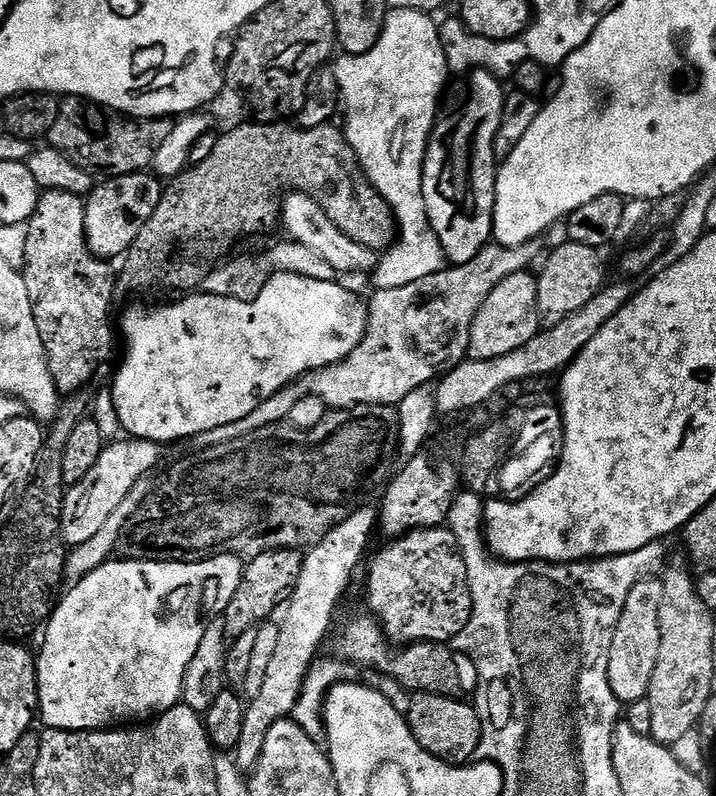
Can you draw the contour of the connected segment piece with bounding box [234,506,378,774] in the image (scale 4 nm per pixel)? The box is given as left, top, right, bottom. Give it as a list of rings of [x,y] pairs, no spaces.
[[[365,506],[346,518],[346,522],[334,526],[334,530],[330,530],[330,534],[322,538],[322,542],[307,549],[302,574],[298,574],[298,586],[283,609],[284,620],[279,621],[278,647],[274,649],[274,659],[266,669],[266,682],[262,682],[262,690],[251,697],[250,703],[244,709],[242,738],[238,740],[234,753],[236,765],[241,772],[248,774],[256,767],[262,754],[262,746],[266,743],[266,734],[270,734],[270,726],[293,715],[304,680],[312,664],[318,659],[318,650],[323,646],[332,626],[332,619],[336,616],[336,607],[347,594],[348,587],[352,584],[352,575],[372,540],[372,531],[375,533],[377,528],[377,509]]]

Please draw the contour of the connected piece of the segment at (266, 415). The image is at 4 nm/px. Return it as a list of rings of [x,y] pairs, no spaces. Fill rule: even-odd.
[[[567,223],[555,224],[542,239],[522,246],[504,248],[498,243],[489,243],[470,262],[430,274],[430,278],[410,282],[410,286],[373,291],[372,300],[367,301],[368,325],[362,342],[345,360],[293,380],[278,390],[278,394],[262,402],[258,410],[246,414],[246,418],[195,437],[195,447],[212,448],[254,434],[271,424],[283,424],[295,404],[307,396],[318,398],[332,410],[355,410],[360,404],[399,406],[406,394],[431,385],[441,374],[464,363],[470,346],[470,326],[474,326],[482,302],[490,298],[490,290],[494,290],[502,278],[510,278],[510,274],[529,271],[533,267],[531,264],[545,255],[545,242],[549,249],[569,243]]]

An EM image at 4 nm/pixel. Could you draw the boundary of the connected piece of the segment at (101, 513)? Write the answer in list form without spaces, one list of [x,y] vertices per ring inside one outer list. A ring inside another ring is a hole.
[[[117,438],[111,441],[94,462],[94,470],[82,478],[82,482],[71,485],[64,493],[62,518],[60,519],[60,533],[65,545],[75,546],[82,542],[90,542],[102,526],[110,519],[110,514],[122,506],[122,502],[145,479],[147,472],[152,472],[160,464],[165,449],[152,440],[138,440],[135,438]]]

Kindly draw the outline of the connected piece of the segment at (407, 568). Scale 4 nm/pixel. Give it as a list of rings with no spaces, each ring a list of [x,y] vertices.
[[[447,526],[417,528],[397,539],[389,552],[376,556],[368,568],[368,604],[371,615],[380,621],[388,639],[397,646],[415,646],[425,642],[452,642],[472,617],[472,595],[468,585],[468,571],[460,540]]]

